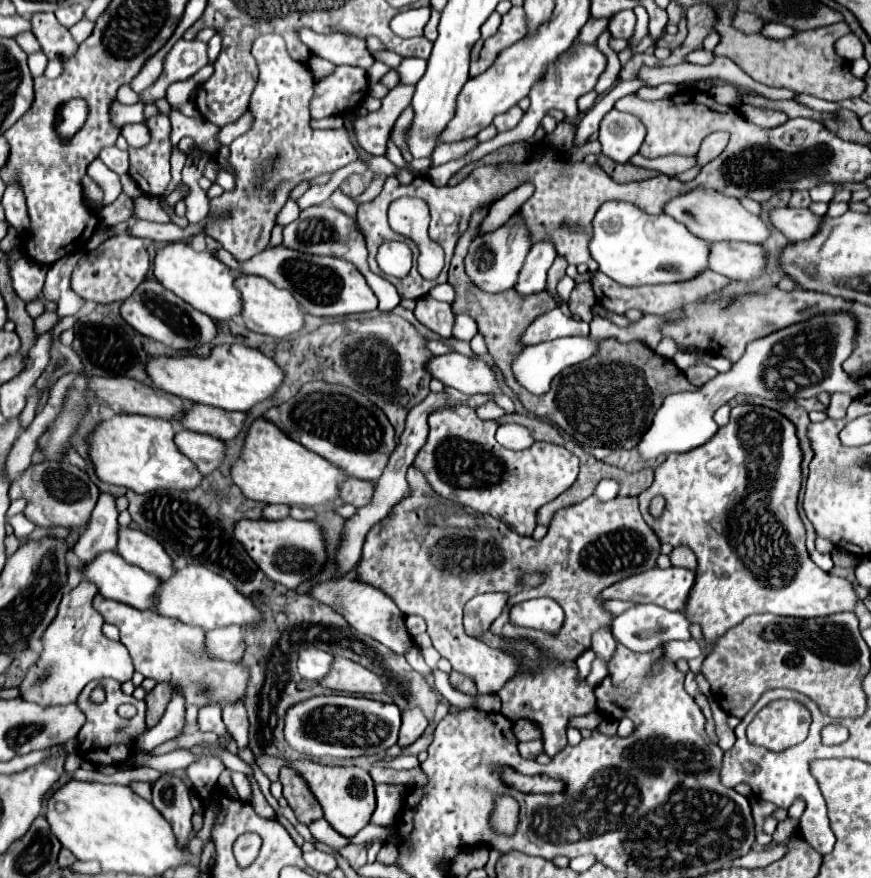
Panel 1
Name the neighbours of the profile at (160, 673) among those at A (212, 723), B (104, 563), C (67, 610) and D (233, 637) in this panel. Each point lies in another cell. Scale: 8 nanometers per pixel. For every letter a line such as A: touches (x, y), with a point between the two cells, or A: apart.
A: touches (210, 703)
B: touches (125, 603)
C: touches (129, 654)
D: touches (216, 656)

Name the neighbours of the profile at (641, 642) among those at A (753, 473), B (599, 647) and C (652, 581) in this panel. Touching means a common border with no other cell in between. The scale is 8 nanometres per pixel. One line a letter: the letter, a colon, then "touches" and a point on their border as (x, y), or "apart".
A: touches (686, 617)
B: touches (612, 634)
C: touches (660, 606)

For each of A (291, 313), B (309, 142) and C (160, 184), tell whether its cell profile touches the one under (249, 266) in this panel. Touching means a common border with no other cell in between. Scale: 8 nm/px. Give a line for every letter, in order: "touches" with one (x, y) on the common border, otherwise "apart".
A: touches (277, 287)
B: touches (240, 259)
C: apart

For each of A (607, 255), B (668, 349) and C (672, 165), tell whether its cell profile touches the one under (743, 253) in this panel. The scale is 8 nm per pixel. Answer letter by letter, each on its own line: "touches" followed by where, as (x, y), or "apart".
A: touches (708, 255)
B: apart
C: apart

